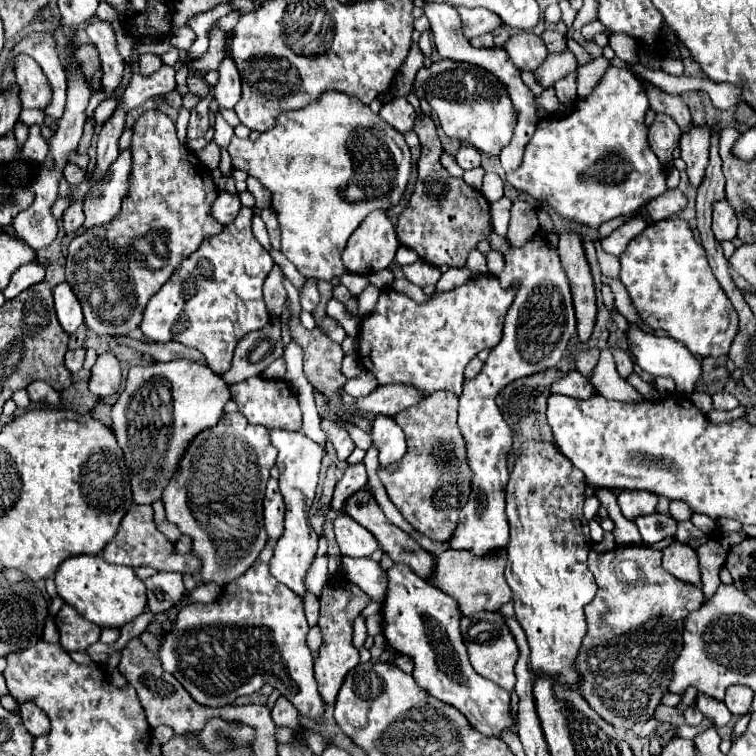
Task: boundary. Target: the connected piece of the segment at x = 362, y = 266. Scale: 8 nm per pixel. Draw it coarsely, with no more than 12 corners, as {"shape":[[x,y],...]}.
{"shape":[[377,210],[351,234],[341,260],[371,276],[393,262],[399,240]]}

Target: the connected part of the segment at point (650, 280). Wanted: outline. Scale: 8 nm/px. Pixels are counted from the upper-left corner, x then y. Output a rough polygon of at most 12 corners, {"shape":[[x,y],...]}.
{"shape":[[685,220],[619,260],[643,324],[725,356],[737,312]]}

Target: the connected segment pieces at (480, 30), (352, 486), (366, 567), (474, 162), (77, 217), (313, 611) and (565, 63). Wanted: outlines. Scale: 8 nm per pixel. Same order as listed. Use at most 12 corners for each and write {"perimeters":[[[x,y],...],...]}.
{"perimeters":[[[457,8],[463,32],[475,38],[503,22],[491,10]],[[363,462],[349,466],[335,486],[331,506],[341,510],[345,500],[367,482]],[[343,558],[343,572],[373,602],[385,598],[385,570],[371,558]],[[463,144],[455,160],[463,170],[481,164],[477,148]],[[83,200],[71,204],[63,222],[67,234],[73,234],[83,224]],[[303,598],[309,626],[317,626],[319,598]],[[573,52],[549,54],[535,70],[535,80],[551,88],[577,70]]]}

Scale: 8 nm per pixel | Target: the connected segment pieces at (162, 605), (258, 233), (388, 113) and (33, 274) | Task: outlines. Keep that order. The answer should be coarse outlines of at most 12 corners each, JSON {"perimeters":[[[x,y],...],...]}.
{"perimeters":[[[179,572],[145,580],[149,610],[161,612],[183,596]],[[253,216],[253,234],[267,250],[271,248],[265,222]],[[393,98],[379,116],[401,134],[415,124],[415,108],[407,98]],[[37,262],[21,266],[11,276],[3,296],[15,298],[21,290],[41,282],[45,268]]]}

